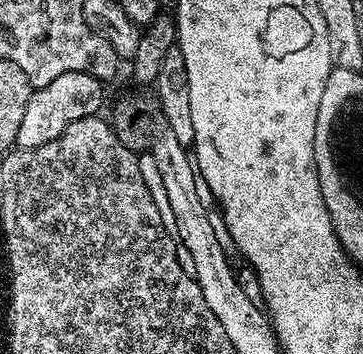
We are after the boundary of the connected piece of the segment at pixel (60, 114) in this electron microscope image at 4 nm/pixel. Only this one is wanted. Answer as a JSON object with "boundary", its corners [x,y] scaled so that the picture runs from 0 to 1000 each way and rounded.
{"boundary":[[[234,201],[168,209],[168,220],[146,220],[135,243],[94,251],[80,299],[69,299],[69,333],[58,333],[58,367],[47,367],[44,410],[58,418],[124,412],[124,401],[146,401],[146,390],[212,345],[212,333],[264,325],[284,294],[284,249],[287,229],[256,220]]]}

